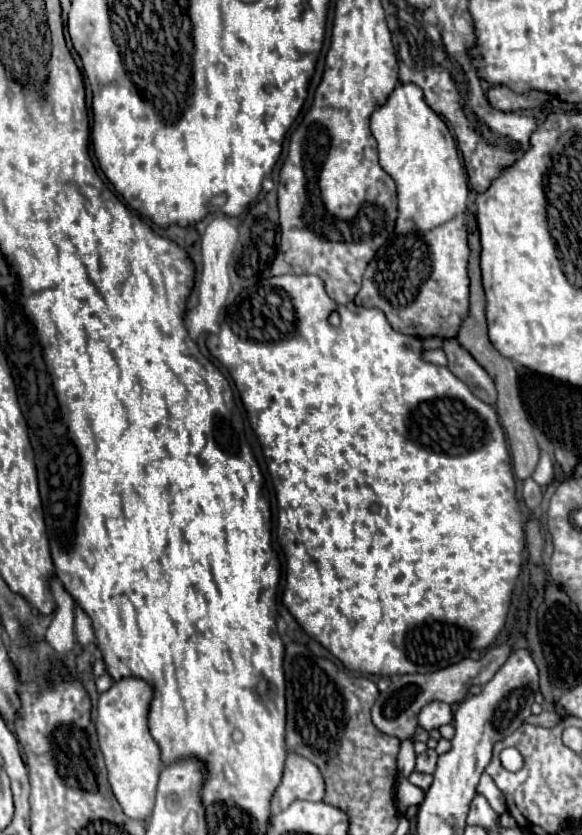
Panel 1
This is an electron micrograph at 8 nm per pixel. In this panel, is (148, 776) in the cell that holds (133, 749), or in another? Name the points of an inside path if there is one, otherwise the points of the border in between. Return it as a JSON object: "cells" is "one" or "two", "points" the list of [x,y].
{"cells":"one","points":[[145,762]]}

